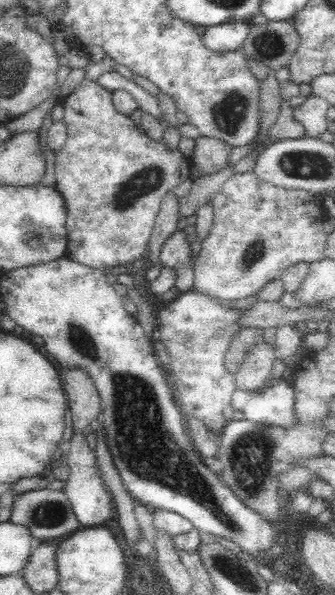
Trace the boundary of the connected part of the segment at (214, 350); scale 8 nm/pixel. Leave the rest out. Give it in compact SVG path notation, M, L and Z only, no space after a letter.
M192 289L181 291L179 297L172 299L171 304L161 308L157 314L160 340L169 353L168 376L181 413L186 418L201 420L218 435L229 422L223 417L223 412L230 406L232 394L238 389L234 381L235 373L226 369L225 357L233 335L247 327L240 326L240 316L246 310L231 307L207 293Z

